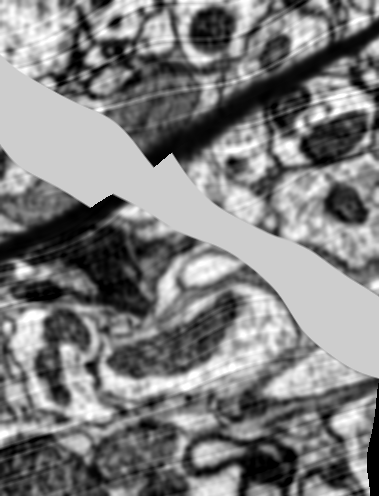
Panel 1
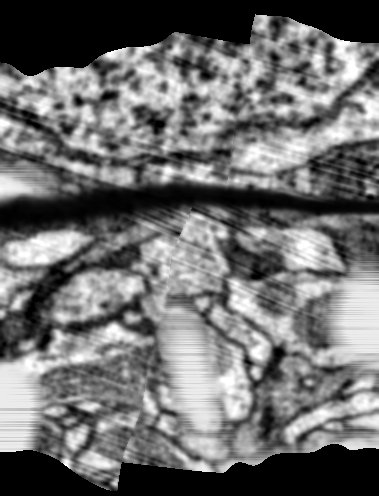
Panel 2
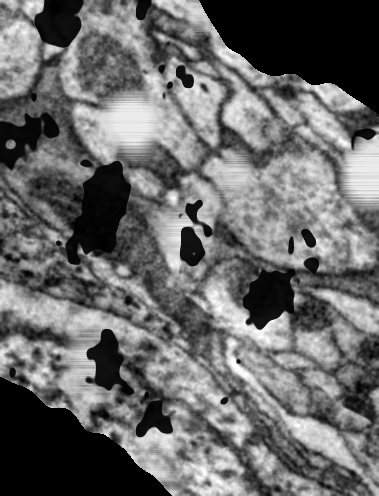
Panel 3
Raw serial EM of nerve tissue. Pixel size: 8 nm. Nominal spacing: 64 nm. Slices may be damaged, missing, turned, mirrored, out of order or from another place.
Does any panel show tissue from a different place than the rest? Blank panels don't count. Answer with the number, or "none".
1

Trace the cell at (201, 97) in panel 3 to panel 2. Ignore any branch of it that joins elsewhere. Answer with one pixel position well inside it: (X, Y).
(260, 350)

